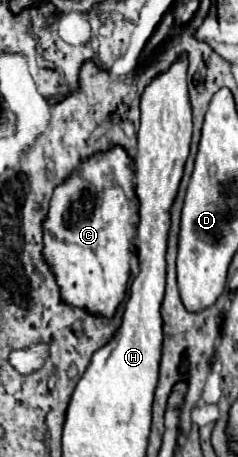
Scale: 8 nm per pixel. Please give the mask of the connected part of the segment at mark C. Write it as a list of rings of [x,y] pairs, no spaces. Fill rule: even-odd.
[[[112,146],[104,152],[94,152],[92,156],[82,158],[78,168],[62,184],[54,188],[46,220],[42,222],[42,258],[56,278],[60,298],[64,304],[100,316],[116,314],[116,308],[126,296],[130,280],[130,260],[134,256],[138,206],[140,204],[134,182],[134,160],[122,146]]]

